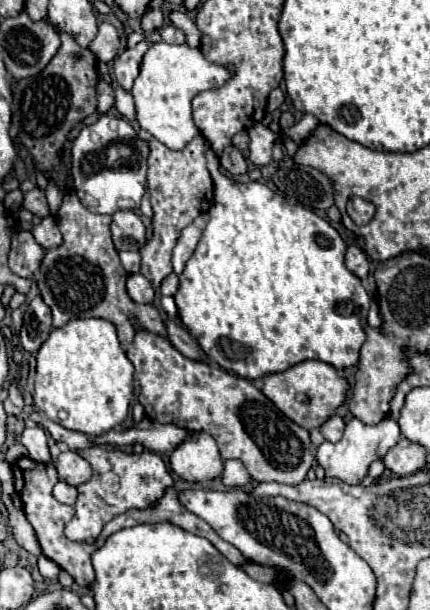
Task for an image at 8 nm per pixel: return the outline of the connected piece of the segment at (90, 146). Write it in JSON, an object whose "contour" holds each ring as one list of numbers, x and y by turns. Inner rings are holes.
{"contour":[[106,113,94,125,84,127,72,145,72,175,82,205,92,213,106,213,106,215,114,215,116,211,122,209,140,209,140,199,146,191,146,169,148,169,146,159,148,159,148,143,138,137,134,127,126,119,114,113]]}

